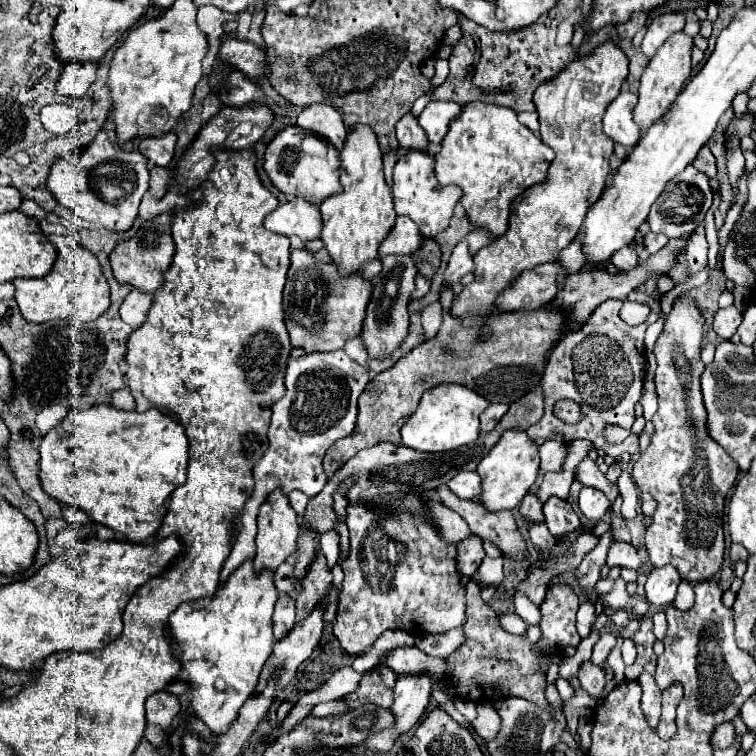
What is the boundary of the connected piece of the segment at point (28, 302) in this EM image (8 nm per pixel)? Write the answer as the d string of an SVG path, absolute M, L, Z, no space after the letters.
M48 235L58 255L48 275L40 279L14 279L16 301L20 313L30 323L46 323L52 319L72 319L78 323L98 319L110 305L108 283L102 275L98 259L70 235Z

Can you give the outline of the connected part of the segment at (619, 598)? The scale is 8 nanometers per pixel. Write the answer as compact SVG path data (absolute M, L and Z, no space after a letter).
M616 579L614 581L614 587L608 591L608 593L604 593L602 595L602 605L606 607L606 609L624 609L626 605L628 605L628 599L630 599L630 595L626 593L626 581L624 579Z

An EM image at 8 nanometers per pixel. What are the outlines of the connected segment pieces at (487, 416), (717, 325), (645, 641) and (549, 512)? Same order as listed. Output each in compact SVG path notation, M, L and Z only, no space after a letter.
M504 403L490 405L490 407L480 415L480 431L492 431L492 429L496 427L496 423L504 417L506 411L508 411L508 405L504 405Z
M734 305L728 309L718 309L714 317L714 331L718 333L720 339L730 339L736 333L740 323L742 323L742 315Z
M642 617L640 619L640 627L632 637L636 651L638 651L638 661L654 661L654 651L652 651L652 643L656 641L654 633L652 633L652 619L650 617Z
M550 497L544 503L544 517L546 517L546 525L550 527L550 533L554 535L554 539L566 539L568 533L580 527L580 519L574 507L566 499Z

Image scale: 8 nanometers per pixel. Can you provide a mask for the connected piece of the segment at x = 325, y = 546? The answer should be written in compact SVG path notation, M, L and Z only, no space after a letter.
M334 529L320 535L320 551L326 555L330 569L338 563L338 541L340 541L340 535L336 535Z

